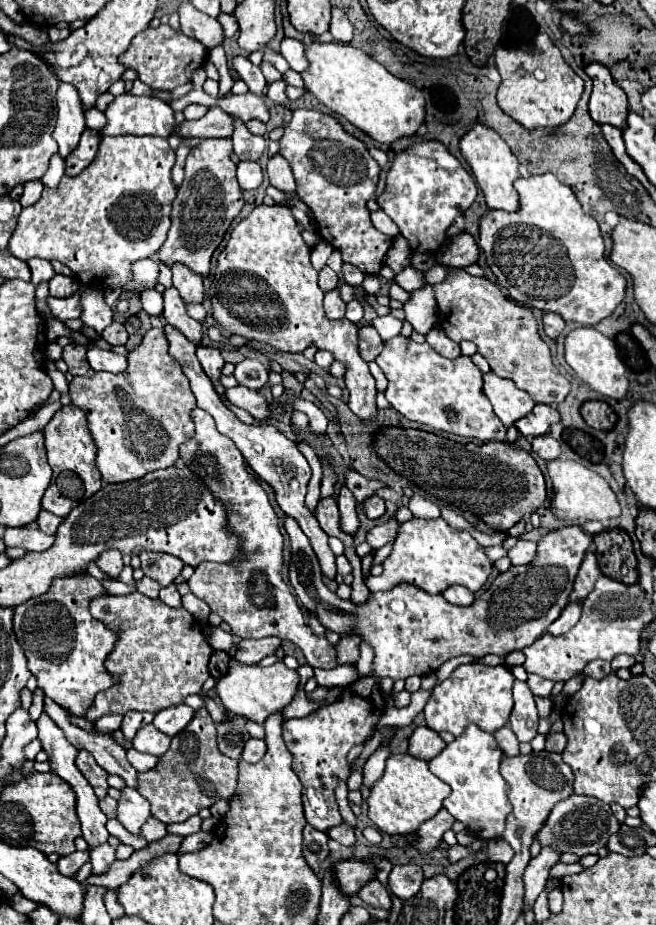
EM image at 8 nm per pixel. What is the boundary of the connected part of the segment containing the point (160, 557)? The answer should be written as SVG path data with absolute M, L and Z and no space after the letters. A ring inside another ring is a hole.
M142 552L140 554L142 560L142 570L148 578L156 580L162 588L170 586L176 576L182 572L184 562L170 556L170 554L158 554L158 552Z

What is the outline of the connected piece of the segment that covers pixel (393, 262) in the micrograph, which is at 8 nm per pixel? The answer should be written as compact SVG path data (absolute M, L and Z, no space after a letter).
M398 236L386 254L386 264L398 274L406 266L410 266L410 256L412 256L412 250L408 248L408 242L402 236Z

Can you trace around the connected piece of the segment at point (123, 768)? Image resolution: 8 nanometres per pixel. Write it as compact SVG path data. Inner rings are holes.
M44 698L44 712L64 730L64 736L68 738L70 744L74 744L78 750L86 750L94 756L96 764L100 768L104 768L108 774L118 774L120 778L124 778L124 782L132 788L136 788L136 770L130 766L130 762L126 760L126 750L122 746L118 746L110 734L88 734L82 728L78 728L76 724L72 724L66 716L66 712L62 708L58 708L58 704L54 704L54 700Z

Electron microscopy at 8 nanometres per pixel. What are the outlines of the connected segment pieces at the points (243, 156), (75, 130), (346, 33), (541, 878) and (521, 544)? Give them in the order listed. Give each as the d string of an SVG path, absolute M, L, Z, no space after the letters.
M236 120L236 132L232 134L232 146L234 146L234 154L240 160L258 160L262 156L262 152L266 150L266 138L264 136L254 136L246 130L246 126L242 124L242 120Z
M60 84L58 88L58 122L54 130L54 140L58 142L58 154L66 158L80 142L86 130L84 110L80 96L72 84Z
M332 8L332 24L330 24L330 34L334 36L336 42L344 42L348 44L352 40L352 24L346 18L346 14L340 8Z
M546 846L540 850L540 854L536 858L530 860L530 864L524 872L524 888L526 888L524 904L528 904L528 906L534 904L538 894L544 890L546 880L550 878L550 868L560 860L560 856L562 856L562 852L558 852L552 846Z
M520 538L518 544L512 550L508 550L508 558L512 560L514 566L530 564L534 560L534 556L536 556L536 546L538 546L536 542L528 542L528 540Z

